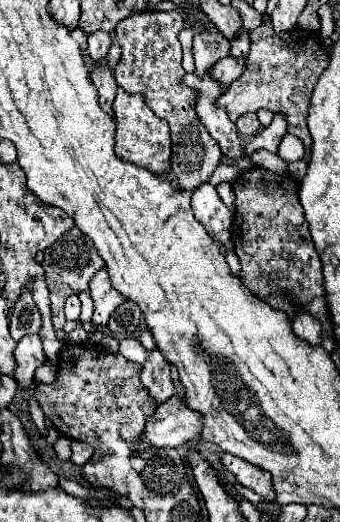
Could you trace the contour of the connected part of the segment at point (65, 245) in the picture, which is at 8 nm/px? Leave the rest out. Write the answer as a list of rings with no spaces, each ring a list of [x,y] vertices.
[[[73,227],[71,231],[67,231],[61,239],[57,239],[51,247],[45,249],[45,259],[43,259],[43,269],[47,275],[47,287],[49,287],[49,299],[51,299],[51,321],[55,329],[63,329],[65,325],[65,315],[63,315],[63,307],[65,307],[65,299],[71,293],[81,293],[89,289],[89,281],[91,277],[103,269],[103,261],[93,245],[93,241],[83,235],[77,227]]]

